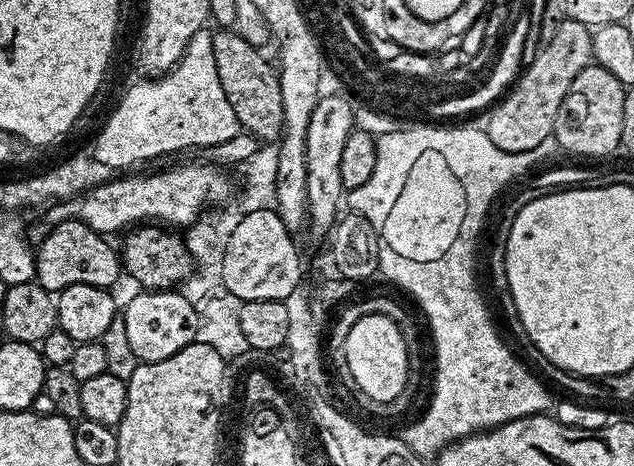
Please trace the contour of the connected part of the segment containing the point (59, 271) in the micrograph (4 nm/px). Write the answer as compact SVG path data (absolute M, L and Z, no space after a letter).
M68 220L61 221L50 230L50 234L46 236L36 249L36 277L39 282L51 283L50 281L58 280L59 286L68 285L95 285L101 289L113 286L113 281L118 277L118 269L120 273L120 257L117 252L110 253L110 249L106 245L101 245L104 241L103 234L88 231L88 226L83 221Z

